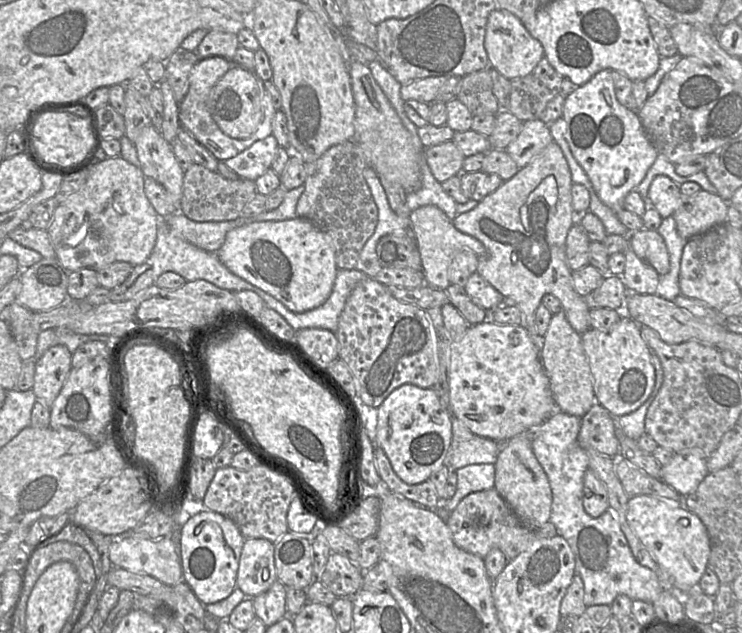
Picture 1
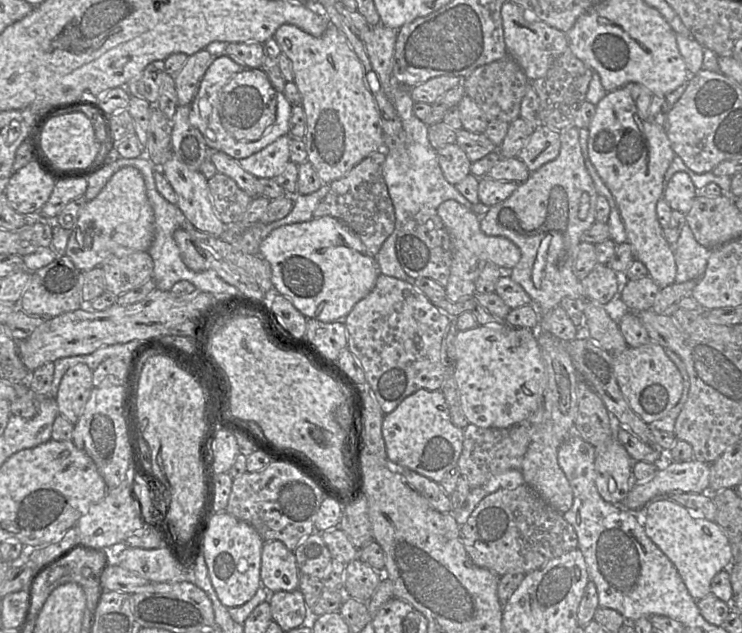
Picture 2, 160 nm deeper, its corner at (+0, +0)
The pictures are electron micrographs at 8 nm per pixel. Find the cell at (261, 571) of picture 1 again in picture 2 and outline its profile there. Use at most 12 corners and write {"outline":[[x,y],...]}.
{"outline":[[264,541],[262,587],[297,590],[300,574],[293,551]]}

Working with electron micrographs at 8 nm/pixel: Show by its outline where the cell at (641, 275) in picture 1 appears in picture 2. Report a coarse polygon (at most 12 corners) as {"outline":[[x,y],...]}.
{"outline":[[627,87],[596,104],[588,155],[648,276],[675,283],[658,220],[676,156]]}

